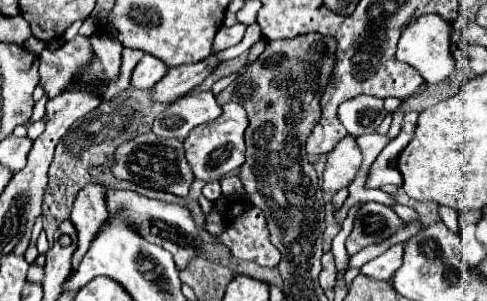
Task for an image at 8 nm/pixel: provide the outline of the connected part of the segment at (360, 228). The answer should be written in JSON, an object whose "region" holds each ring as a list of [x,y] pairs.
{"region":[[[367,202],[361,206],[361,210],[355,218],[355,228],[345,242],[347,254],[355,256],[357,252],[361,252],[363,248],[367,248],[371,244],[381,244],[383,240],[393,236],[393,232],[397,232],[397,228],[403,228],[403,226],[405,226],[405,220],[401,220],[393,212],[391,206]]]}

